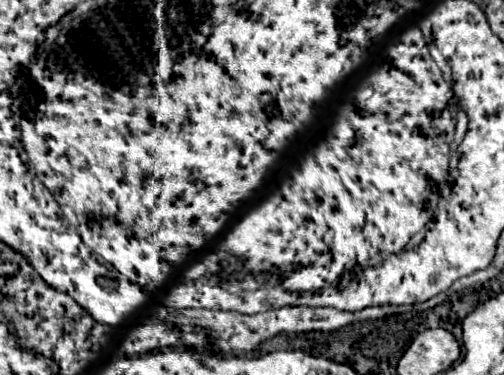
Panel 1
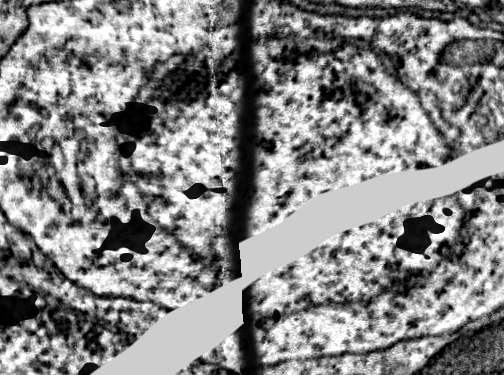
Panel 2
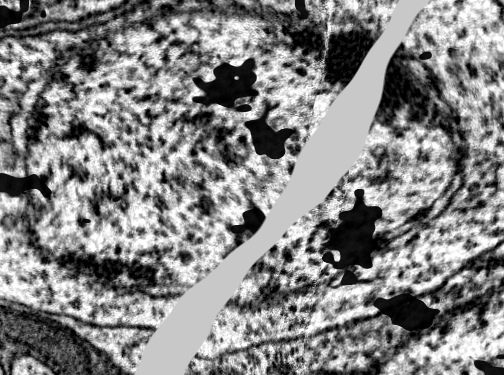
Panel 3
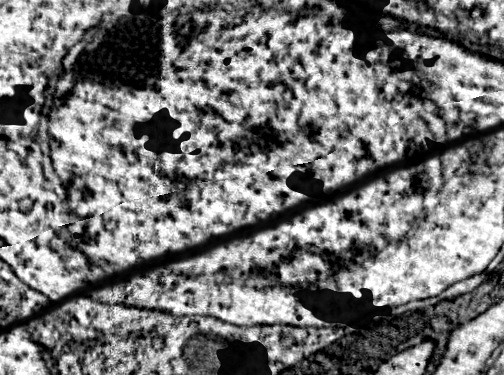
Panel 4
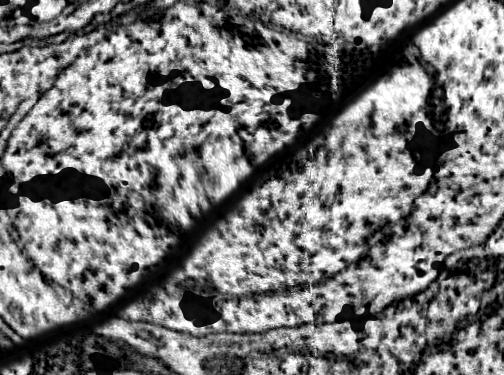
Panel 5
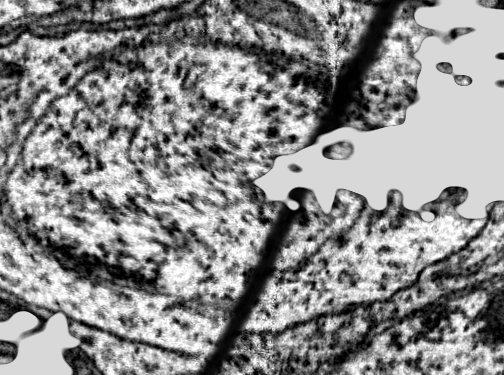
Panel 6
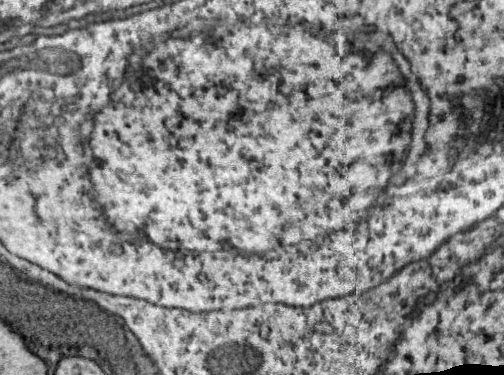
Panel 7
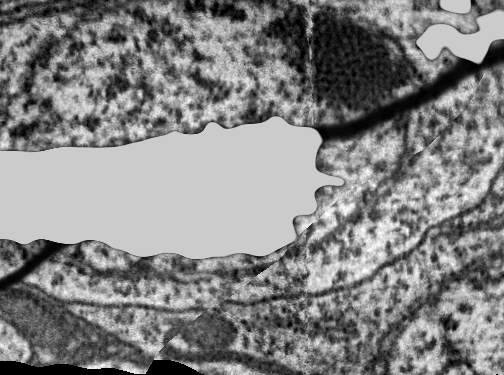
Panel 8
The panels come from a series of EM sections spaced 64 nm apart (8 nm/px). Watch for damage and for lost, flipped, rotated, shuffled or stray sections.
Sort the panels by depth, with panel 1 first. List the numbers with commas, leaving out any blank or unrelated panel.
1, 5, 8, 4, 3, 6, 2, 7

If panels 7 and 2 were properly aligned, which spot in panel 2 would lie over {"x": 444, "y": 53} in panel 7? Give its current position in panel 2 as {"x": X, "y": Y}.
{"x": 99, "y": 97}

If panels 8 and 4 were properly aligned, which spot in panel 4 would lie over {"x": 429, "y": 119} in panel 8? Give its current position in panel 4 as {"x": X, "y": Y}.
{"x": 21, "y": 131}

